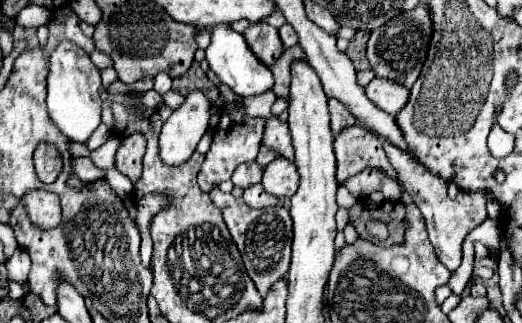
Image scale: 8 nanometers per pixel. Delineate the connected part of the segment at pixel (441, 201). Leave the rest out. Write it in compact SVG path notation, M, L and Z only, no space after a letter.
M390 143L384 145L384 151L386 151L392 167L398 173L398 179L404 185L404 191L414 199L420 213L424 215L426 229L428 229L430 241L434 243L434 251L436 251L438 259L450 271L456 271L462 261L462 241L464 241L464 237L474 227L478 227L484 219L488 219L488 215L486 215L486 195L482 192L459 191L455 199L450 199L446 195L446 183L442 183L440 177L434 177L430 171L426 171L426 167L422 167L422 163L418 163L416 157L410 155L410 151L402 151L400 147L394 147Z

